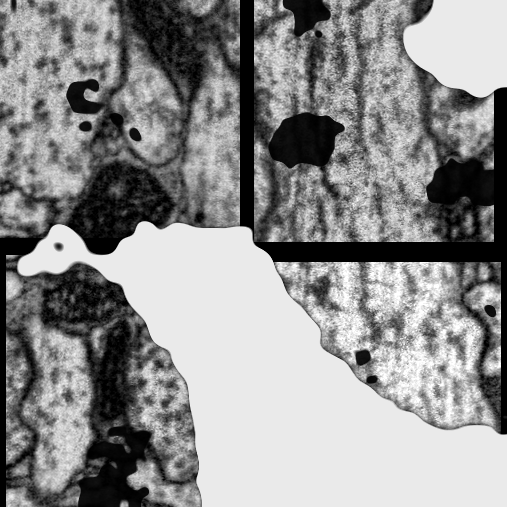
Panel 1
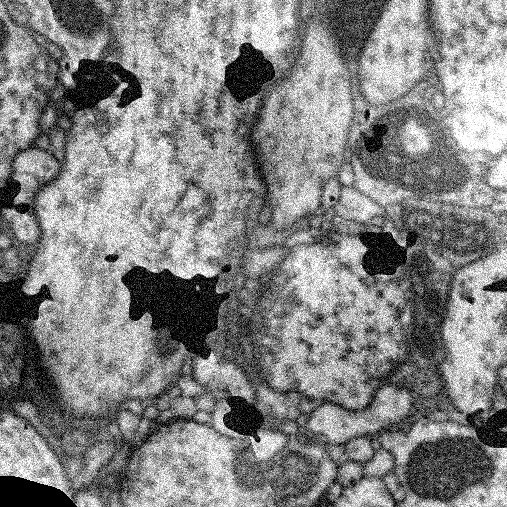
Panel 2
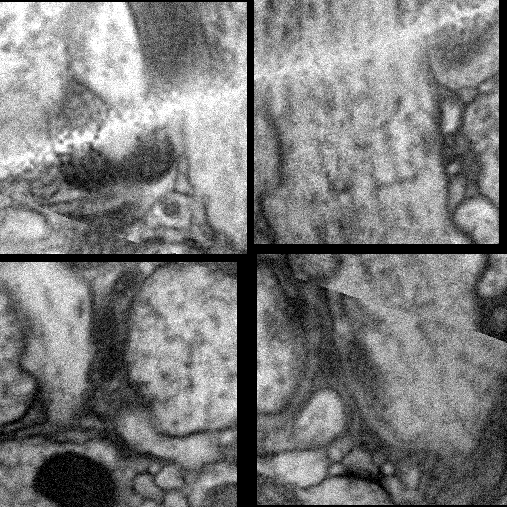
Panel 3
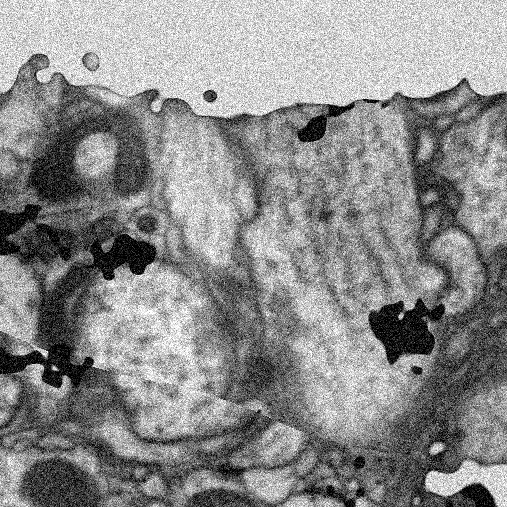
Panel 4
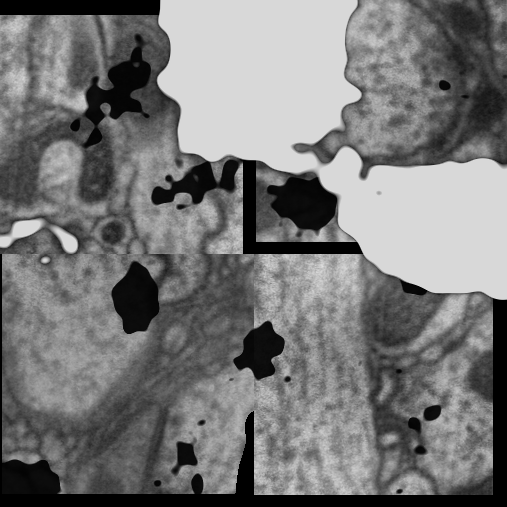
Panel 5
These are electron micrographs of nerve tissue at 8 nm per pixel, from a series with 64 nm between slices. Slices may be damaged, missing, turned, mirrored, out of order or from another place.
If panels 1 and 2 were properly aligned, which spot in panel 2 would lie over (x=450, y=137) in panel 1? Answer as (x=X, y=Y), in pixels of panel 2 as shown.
(x=88, y=53)

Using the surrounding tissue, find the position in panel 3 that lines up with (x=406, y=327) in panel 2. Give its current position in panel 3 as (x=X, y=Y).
(x=133, y=349)

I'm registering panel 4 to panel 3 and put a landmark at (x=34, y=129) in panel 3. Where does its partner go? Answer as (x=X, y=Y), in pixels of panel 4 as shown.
(x=34, y=135)

